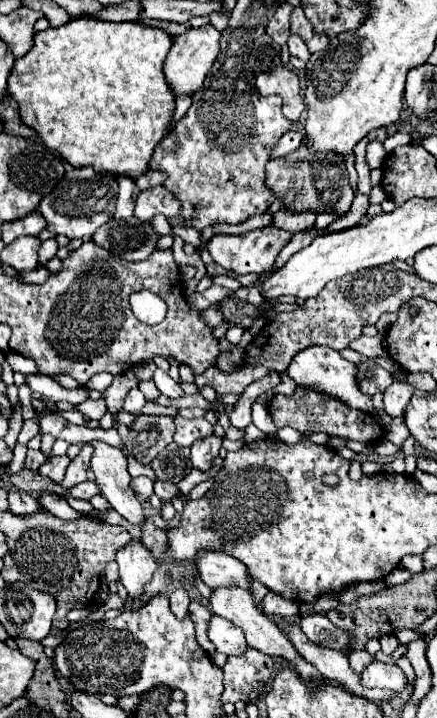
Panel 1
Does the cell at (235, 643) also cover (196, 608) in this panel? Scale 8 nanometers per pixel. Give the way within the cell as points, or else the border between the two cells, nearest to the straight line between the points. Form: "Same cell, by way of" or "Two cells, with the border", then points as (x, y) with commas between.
Two cells, with the border (213, 614), (211, 619), (209, 619), (207, 637), (215, 645), (216, 651)

